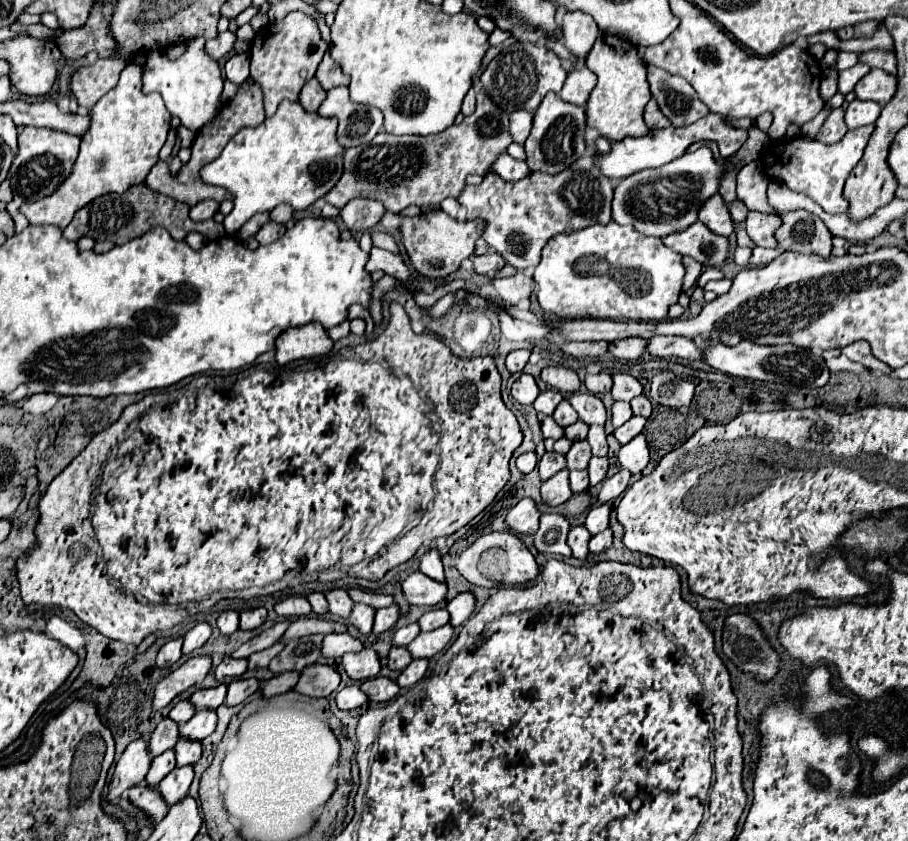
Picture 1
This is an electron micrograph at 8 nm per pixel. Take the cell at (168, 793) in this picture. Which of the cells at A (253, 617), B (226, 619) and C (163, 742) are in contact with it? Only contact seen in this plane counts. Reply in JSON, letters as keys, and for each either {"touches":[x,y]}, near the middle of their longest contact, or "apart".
{"A":"apart","B":"apart","C":"apart"}

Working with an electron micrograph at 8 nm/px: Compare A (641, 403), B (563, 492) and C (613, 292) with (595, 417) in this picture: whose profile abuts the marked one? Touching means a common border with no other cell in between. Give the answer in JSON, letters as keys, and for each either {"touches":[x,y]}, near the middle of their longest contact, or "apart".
{"A":"apart","B":"apart","C":"apart"}

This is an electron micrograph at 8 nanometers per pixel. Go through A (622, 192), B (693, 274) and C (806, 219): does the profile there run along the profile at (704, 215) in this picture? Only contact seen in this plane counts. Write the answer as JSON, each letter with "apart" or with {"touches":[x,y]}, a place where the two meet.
{"A":{"touches":[702,203]},"B":"apart","C":"apart"}

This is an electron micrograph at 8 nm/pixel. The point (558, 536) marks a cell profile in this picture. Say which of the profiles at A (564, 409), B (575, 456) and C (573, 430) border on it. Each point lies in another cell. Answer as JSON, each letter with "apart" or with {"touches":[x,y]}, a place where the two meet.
{"A":"apart","B":"apart","C":"apart"}

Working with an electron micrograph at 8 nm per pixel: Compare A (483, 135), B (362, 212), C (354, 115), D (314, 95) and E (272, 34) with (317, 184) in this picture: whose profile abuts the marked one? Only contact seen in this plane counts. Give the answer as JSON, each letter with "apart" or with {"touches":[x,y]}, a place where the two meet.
{"A":{"touches":[341,174]},"B":"apart","C":{"touches":[336,127]},"D":{"touches":[305,109]},"E":{"touches":[279,104]}}

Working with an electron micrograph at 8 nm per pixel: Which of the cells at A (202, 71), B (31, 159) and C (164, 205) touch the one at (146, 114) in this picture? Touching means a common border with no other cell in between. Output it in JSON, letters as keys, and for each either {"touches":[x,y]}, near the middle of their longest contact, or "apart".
{"A":{"touches":[154,91]},"B":{"touches":[55,190]},"C":{"touches":[98,197]}}

